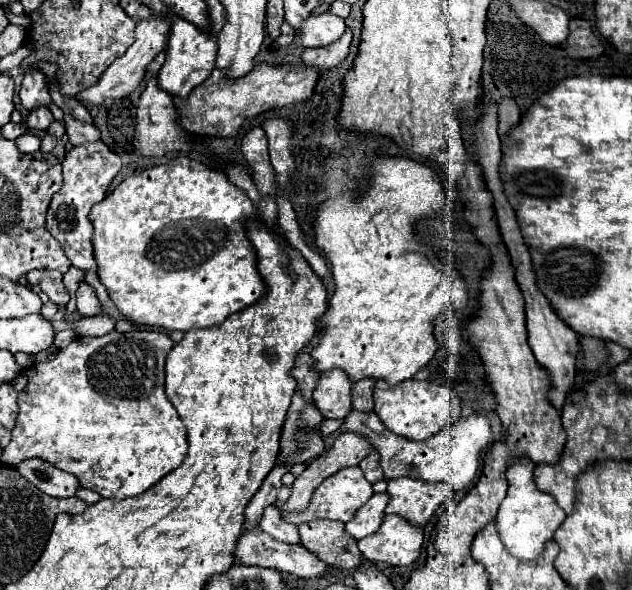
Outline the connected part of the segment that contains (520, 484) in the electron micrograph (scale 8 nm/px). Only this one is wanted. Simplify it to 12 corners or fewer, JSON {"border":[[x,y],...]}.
{"border":[[535,463],[507,469],[495,521],[505,549],[537,559],[565,519],[535,487]]}

